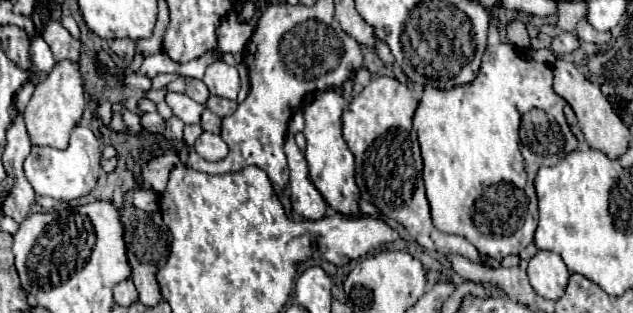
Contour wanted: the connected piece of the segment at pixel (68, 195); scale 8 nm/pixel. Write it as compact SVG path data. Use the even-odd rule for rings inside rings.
M76 127L70 135L70 145L66 149L34 145L24 161L24 171L36 195L72 201L88 195L96 187L100 175L100 155L102 147L94 133L88 127Z

